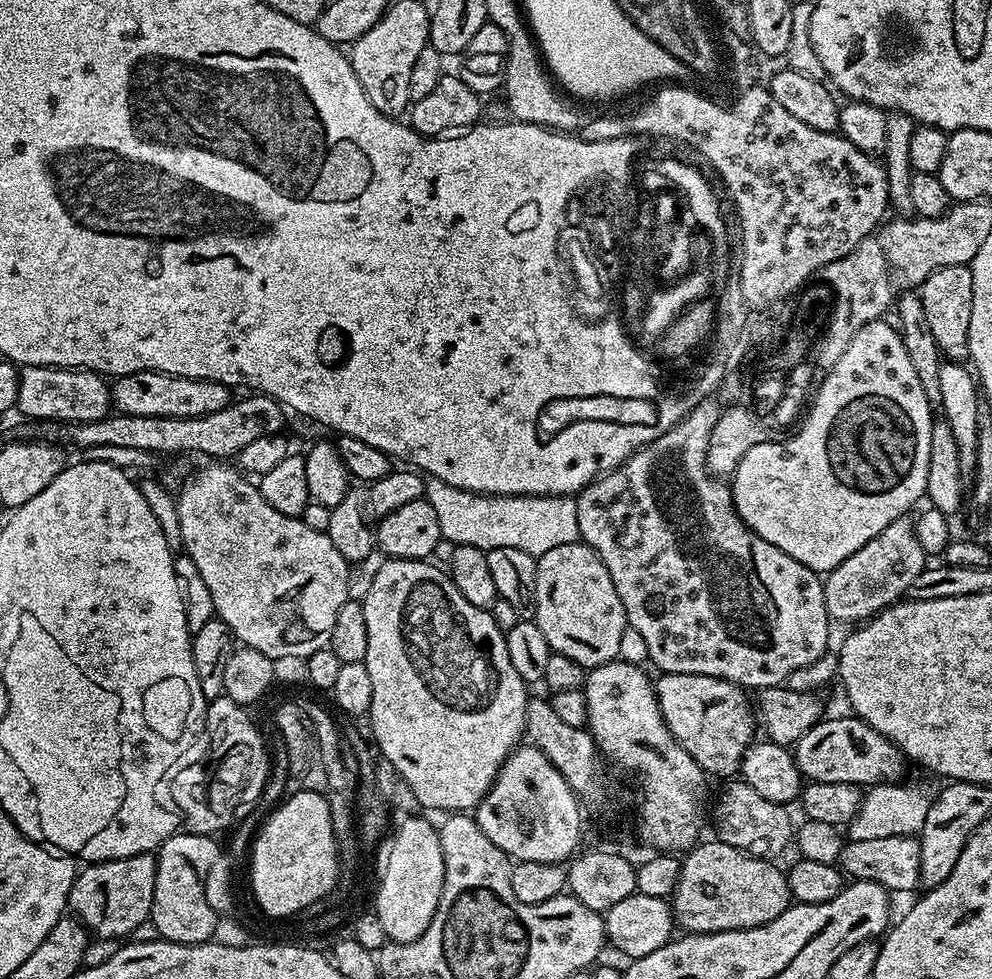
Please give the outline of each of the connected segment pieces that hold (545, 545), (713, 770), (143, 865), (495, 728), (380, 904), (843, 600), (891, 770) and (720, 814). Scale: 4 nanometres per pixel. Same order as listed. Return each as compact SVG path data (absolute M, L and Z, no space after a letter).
M429 479L424 485L423 499L434 506L442 540L482 549L514 546L539 558L554 546L566 546L580 540L576 502L572 496L489 496L467 492L441 480Z
M665 672L655 677L656 701L676 741L709 777L732 778L754 743L754 704L749 693L734 682L702 674Z
M153 853L91 863L77 873L68 895L69 909L75 911L80 922L97 939L125 939L149 921L156 877L157 862Z
M388 558L383 562L385 564L373 574L372 581L368 584L368 593L362 596L362 603L366 610L366 658L363 664L366 670L370 670L370 687L374 690L367 711L372 719L371 739L379 755L392 762L394 769L409 784L421 809L437 808L438 811L444 812L443 814L464 814L475 809L476 805L483 800L492 788L497 774L500 773L504 759L521 743L525 735L524 723L526 722L526 706L530 699L530 688L524 683L518 670L514 670L510 662L510 650L506 650L505 633L495 624L491 611L478 606L470 606L470 602L466 602L466 598L458 594L458 586L454 586L451 575L443 567L428 560Z
M420 814L405 815L400 825L391 829L387 837L388 849L384 852L384 873L380 876L380 889L376 892L374 911L378 922L382 922L382 930L386 930L389 941L397 944L409 944L418 938L430 926L434 918L434 910L438 910L438 902L444 885L444 859L442 858L442 842L437 825L423 820Z
M911 515L900 516L882 534L870 538L862 550L854 550L846 562L823 577L826 610L833 621L855 625L867 621L878 612L907 597L908 587L926 567L926 553L916 537L916 525Z
M855 714L837 720L821 719L794 745L796 765L801 777L808 782L846 782L857 786L875 786L881 782L900 782L905 779L906 757L900 747L890 742L874 726Z
M736 778L727 784L716 800L714 808L715 835L717 839L742 849L752 856L776 860L794 838L794 824L785 805L767 801L758 790Z

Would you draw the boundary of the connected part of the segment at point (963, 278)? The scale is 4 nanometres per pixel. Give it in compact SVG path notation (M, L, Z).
M967 264L946 266L934 270L918 286L922 311L926 314L927 325L934 336L934 342L945 361L964 362L970 350L970 310L974 310L974 278Z

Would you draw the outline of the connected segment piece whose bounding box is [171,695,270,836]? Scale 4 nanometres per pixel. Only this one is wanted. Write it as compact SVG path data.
M225 695L219 696L217 700L213 700L207 705L206 740L208 736L208 757L205 758L204 764L192 764L189 768L181 767L171 777L171 780L173 779L172 800L176 803L174 808L182 817L183 827L187 831L196 832L200 836L212 836L217 834L216 832L222 831L223 828L230 827L229 829L231 829L234 824L232 815L235 814L236 807L243 800L250 799L251 796L259 797L264 790L265 781L270 776L270 756L267 751L264 753L264 746L266 750L265 737L264 740L260 737L260 732L256 729L255 722L248 717L248 712L249 709L245 705L234 702Z

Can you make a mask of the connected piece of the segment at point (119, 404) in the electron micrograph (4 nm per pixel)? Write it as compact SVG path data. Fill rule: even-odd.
M131 372L111 381L112 407L126 415L157 416L158 418L194 419L214 414L230 403L229 385L218 380L195 380L171 376L165 372Z

